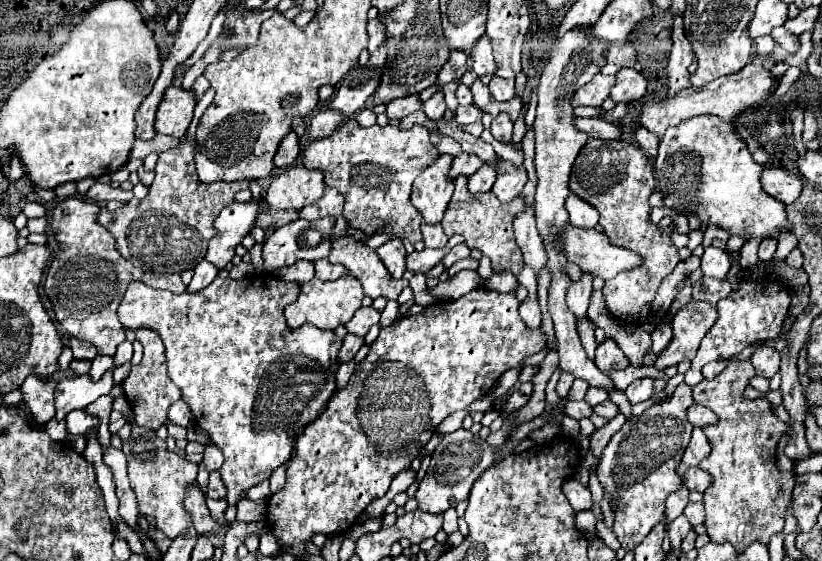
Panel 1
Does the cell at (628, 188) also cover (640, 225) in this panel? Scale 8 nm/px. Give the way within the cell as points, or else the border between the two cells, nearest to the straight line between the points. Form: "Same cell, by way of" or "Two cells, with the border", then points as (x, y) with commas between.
Same cell, by way of (636, 206)

